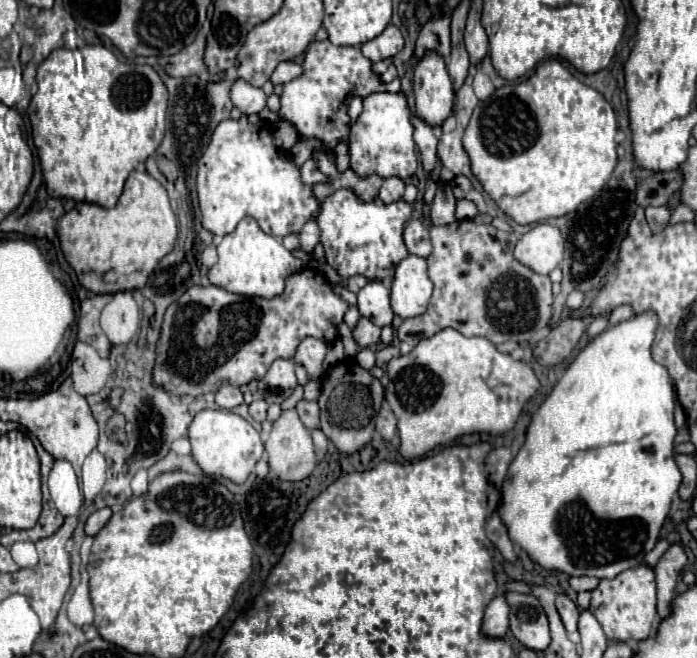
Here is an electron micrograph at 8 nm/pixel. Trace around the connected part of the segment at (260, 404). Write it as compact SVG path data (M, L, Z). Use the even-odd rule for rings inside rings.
M256 399L250 403L250 415L252 419L256 419L258 423L262 423L266 419L266 411L268 411L268 403L262 399Z

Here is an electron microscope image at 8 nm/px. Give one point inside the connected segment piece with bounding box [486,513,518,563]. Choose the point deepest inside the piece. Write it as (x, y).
(496, 530)

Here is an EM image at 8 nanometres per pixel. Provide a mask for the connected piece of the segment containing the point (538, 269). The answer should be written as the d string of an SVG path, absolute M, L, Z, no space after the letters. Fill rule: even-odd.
M538 223L534 229L530 229L526 235L522 235L522 239L516 243L514 257L516 257L522 265L530 267L534 273L548 275L552 269L558 267L558 263L560 263L562 257L564 257L564 239L560 237L560 229L556 229L556 227L550 225L550 223Z

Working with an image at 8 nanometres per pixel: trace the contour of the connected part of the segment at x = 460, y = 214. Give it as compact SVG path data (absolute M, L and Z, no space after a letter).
M462 199L462 201L458 201L458 205L456 205L456 217L458 217L458 221L474 219L478 213L480 213L480 211L478 211L478 207L476 207L474 201Z

